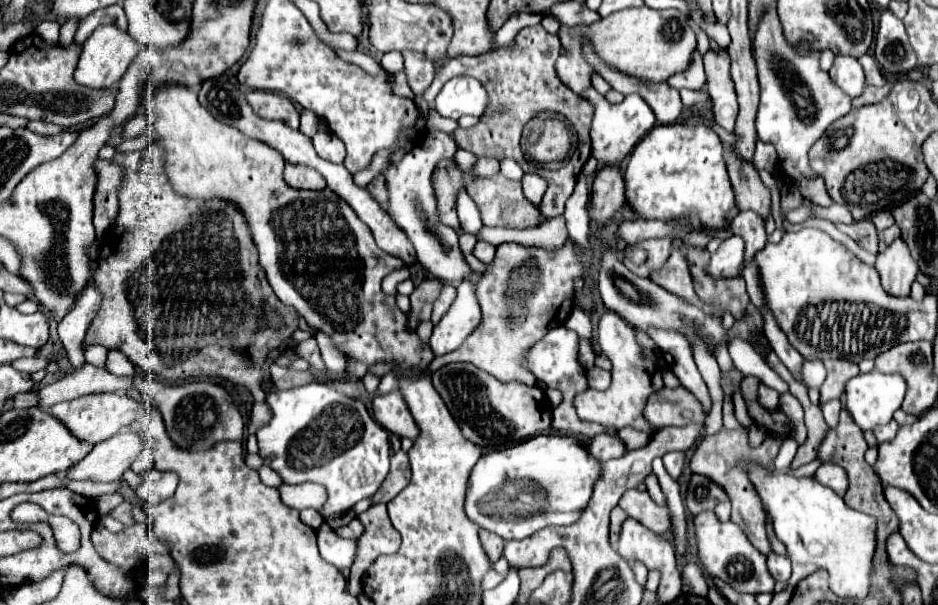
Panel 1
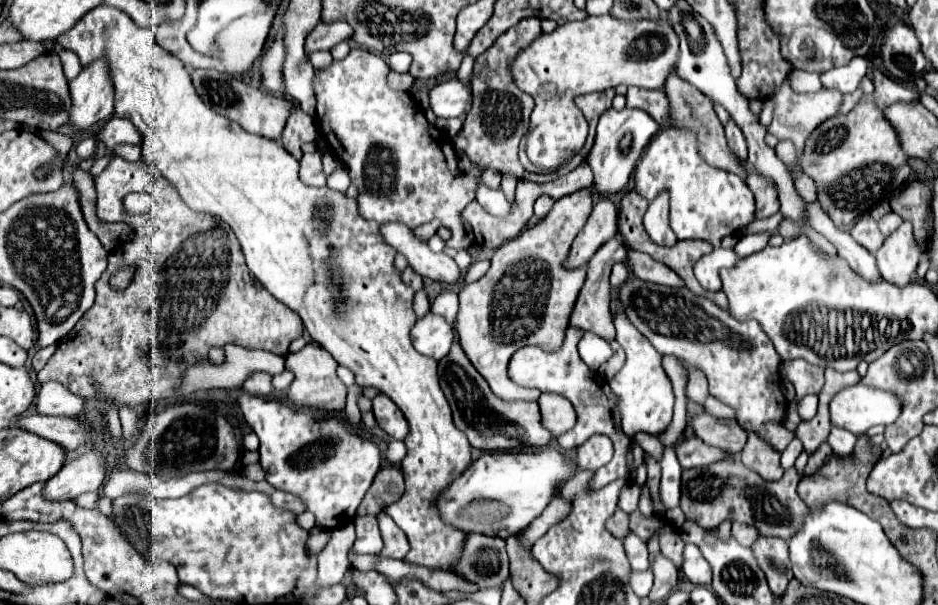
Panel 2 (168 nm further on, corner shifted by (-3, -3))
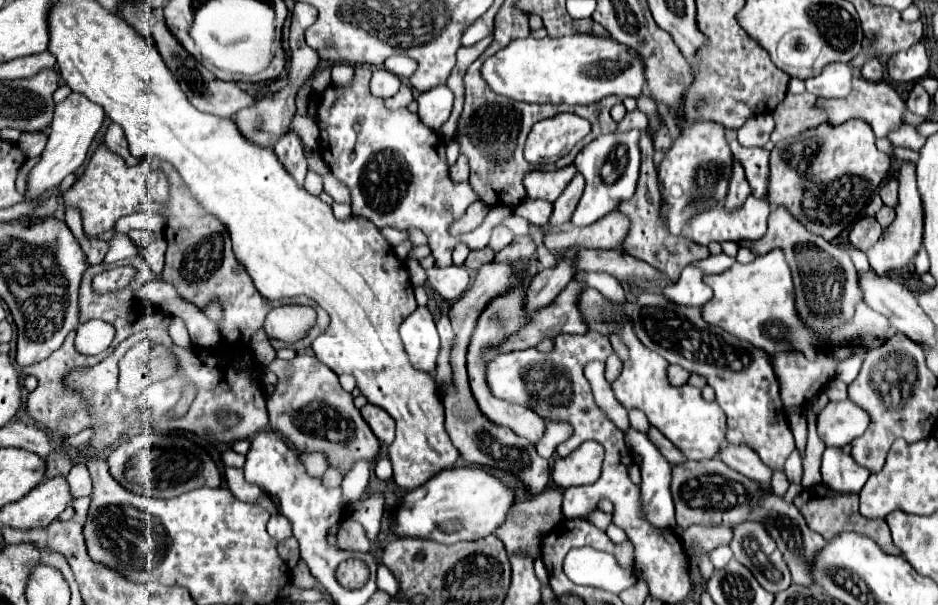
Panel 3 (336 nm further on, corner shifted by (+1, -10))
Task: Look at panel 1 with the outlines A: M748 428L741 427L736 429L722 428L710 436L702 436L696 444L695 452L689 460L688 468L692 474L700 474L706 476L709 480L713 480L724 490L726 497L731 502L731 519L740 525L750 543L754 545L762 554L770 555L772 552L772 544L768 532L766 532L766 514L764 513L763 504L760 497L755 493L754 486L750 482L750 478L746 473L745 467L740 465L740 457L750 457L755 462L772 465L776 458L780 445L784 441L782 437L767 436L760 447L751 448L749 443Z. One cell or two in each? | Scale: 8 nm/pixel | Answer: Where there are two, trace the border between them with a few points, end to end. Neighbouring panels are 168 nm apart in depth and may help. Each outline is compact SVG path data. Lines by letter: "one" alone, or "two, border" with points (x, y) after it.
A: one

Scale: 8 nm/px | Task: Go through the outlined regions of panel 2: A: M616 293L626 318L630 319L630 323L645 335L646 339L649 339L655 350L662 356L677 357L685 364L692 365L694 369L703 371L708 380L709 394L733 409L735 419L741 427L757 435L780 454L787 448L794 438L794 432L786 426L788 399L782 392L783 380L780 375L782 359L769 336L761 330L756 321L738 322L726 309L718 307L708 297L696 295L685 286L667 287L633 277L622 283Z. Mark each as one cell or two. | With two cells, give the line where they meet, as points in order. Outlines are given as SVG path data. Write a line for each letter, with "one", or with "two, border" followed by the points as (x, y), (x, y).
A: one

